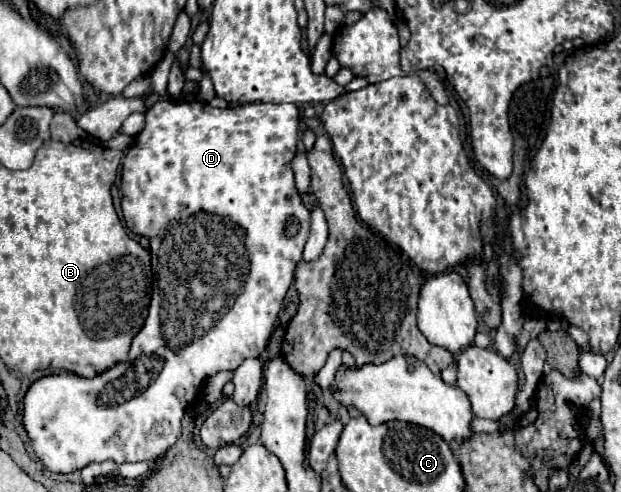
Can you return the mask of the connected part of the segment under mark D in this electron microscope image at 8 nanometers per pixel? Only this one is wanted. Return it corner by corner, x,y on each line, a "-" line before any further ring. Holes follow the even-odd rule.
166,97
158,99
156,103
152,103
152,105
146,109
146,113
144,113
146,125
144,125
144,129
134,137
134,143
128,147
126,157
124,157
124,163
122,163
122,187
120,187
120,191
122,191
122,217
124,217
124,221
126,221
126,227
128,227
132,233
144,235
144,237
150,241
154,281
152,281
152,299
150,299
148,317
146,317
146,323
144,323
144,327
140,329
140,333
132,339
130,355
128,355
126,361
122,361
122,363
118,363
118,365
102,371
100,375
96,375
96,377
92,377
92,379
78,377
78,375
70,375
70,373
60,373
60,375
42,377
42,379
38,379
38,381
28,389
28,393
26,393
26,397
24,397
24,429
26,429
28,437
32,439
32,447
34,447
36,457
38,457
52,473
72,473
72,471
78,471
78,469
82,469
84,465
92,463
92,461
108,461
108,459
110,459
110,461
116,461
116,463
136,463
136,461
154,461
154,459
158,459
170,445
174,445
174,443
178,441
178,437
180,437
180,433
182,433
182,417
184,417
184,411
186,411
186,407
196,399
198,391
200,391
202,385
204,385
204,379
208,379
208,377
212,377
212,375
216,375
216,373
220,373
220,371
236,369
244,359
248,359
248,357
260,357
260,355
264,353
266,343
268,343
268,337
270,337
272,327
274,327
274,321
276,321
276,315
278,315
278,311
280,311
280,307
282,307
282,301
284,301
284,295
286,295
288,287
290,287
292,281
294,281
294,271
296,271
296,265
302,261
304,243
306,243
306,239
308,239
308,219
310,219
310,211
306,209
306,205
302,203
300,193
296,191
294,171
292,171
292,159
294,159
294,155
296,155
296,145
298,145
298,115
300,115
300,111
298,111
298,107
292,105
292,103
282,103
282,105
274,105
274,103
248,103
248,105
236,105
236,107
226,107
226,109
214,109
214,107
210,107
210,105
202,103
202,101
188,101
188,103
182,101
182,103
176,103
176,101
166,99
-
294,219
300,223
300,229
298,229
298,233
296,233
294,237
286,237
286,229
288,229
288,225
290,225

